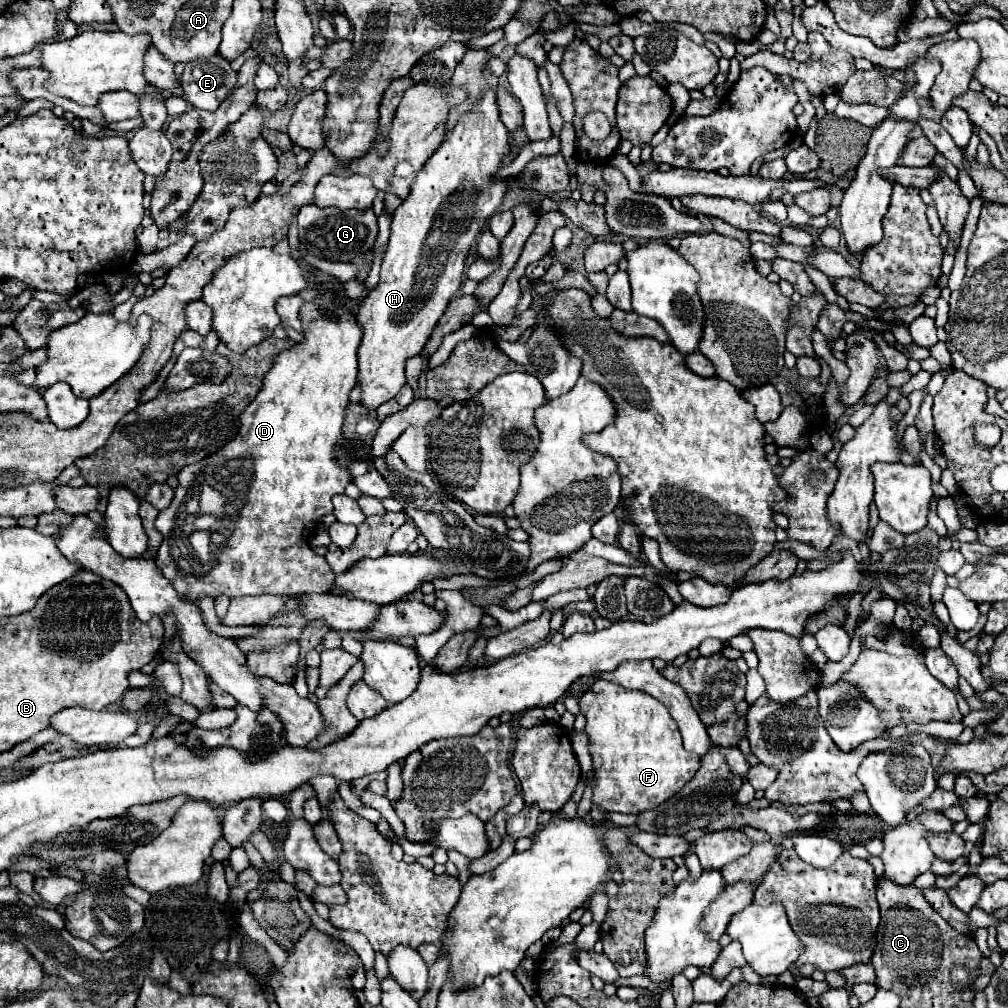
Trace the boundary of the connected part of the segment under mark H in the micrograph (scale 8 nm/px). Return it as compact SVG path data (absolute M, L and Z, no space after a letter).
M496 88L482 92L482 98L474 108L460 116L454 130L446 134L440 148L428 158L412 184L408 198L394 210L390 242L382 260L380 282L362 300L358 310L358 326L362 328L362 342L358 348L358 378L362 382L362 404L368 408L378 408L398 394L404 386L406 358L420 354L436 326L448 308L450 300L462 286L462 276L466 268L466 258L472 244L482 234L484 224L498 212L508 184L506 178L496 178L496 172L504 166L504 158L510 152L510 132L500 120Z

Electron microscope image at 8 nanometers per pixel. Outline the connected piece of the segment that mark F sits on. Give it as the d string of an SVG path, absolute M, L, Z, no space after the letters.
M600 678L580 698L580 712L586 716L590 754L596 770L596 786L592 800L606 812L638 814L644 810L652 810L678 794L700 766L698 754L690 754L688 750L684 750L680 730L666 706L662 706L662 702L654 700L646 692L628 690L624 686L618 686L616 682Z

